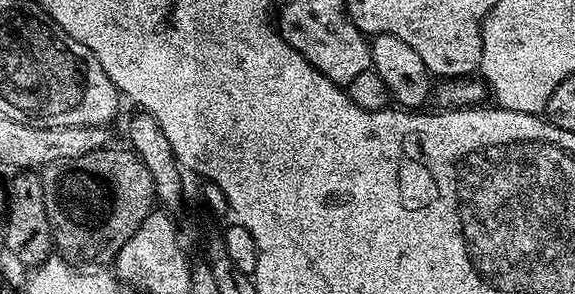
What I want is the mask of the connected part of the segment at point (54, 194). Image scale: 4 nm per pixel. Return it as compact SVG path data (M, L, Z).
M129 148L93 150L76 160L60 160L56 164L43 166L42 187L44 188L44 212L48 212L48 224L52 228L54 250L71 264L93 264L102 268L113 263L114 258L124 248L124 240L144 224L144 220L155 209L156 199L152 172L144 168L138 155Z

